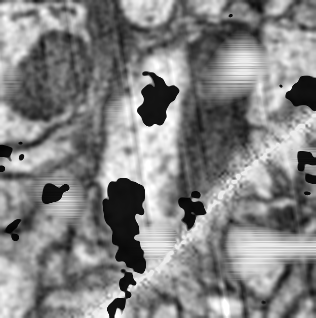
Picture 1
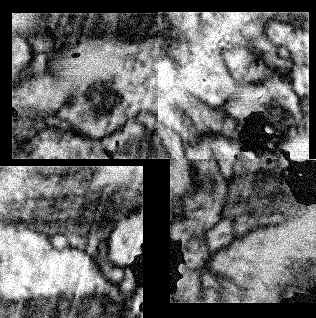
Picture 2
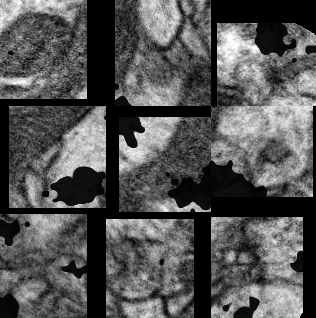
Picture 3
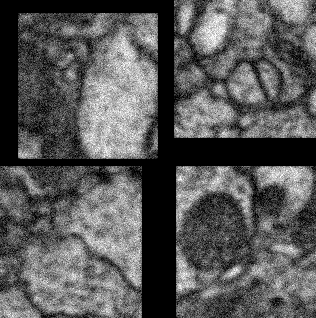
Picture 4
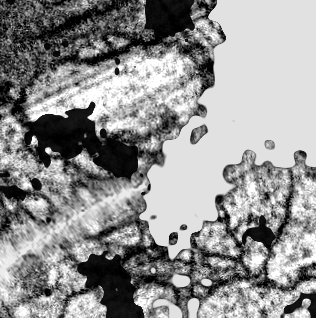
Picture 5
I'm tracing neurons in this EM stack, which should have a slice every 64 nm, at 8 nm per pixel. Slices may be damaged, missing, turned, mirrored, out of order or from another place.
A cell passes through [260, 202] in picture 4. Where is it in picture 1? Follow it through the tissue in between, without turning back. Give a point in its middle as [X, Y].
[148, 0]

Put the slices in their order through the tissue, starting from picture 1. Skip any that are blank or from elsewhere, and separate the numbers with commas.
1, 2, 3, 5, 4

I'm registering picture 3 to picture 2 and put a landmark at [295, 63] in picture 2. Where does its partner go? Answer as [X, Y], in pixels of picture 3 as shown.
[143, 228]

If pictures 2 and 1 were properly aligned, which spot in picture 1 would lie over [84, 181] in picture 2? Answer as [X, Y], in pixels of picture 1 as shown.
[80, 47]

